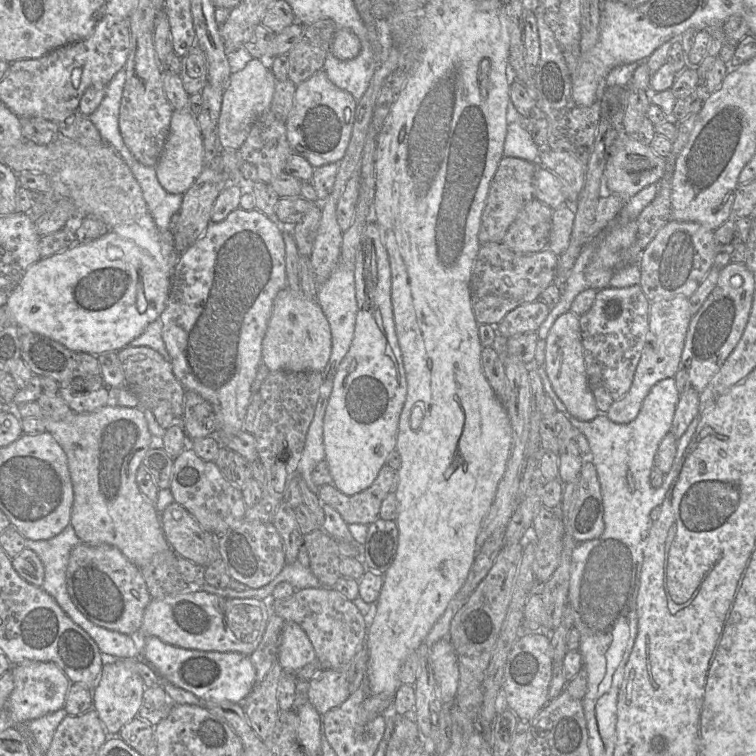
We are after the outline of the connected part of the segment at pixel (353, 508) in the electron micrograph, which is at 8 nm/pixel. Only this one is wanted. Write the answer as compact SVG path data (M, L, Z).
M383 465L370 487L364 491L348 496L333 484L320 486L320 500L337 510L347 524L360 523L369 525L379 517L382 501L393 491L395 473L392 468Z

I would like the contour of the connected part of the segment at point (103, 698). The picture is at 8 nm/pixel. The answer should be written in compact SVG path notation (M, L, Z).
M106 659L102 671L92 689L93 709L96 710L109 736L118 736L121 729L138 716L143 705L143 692L146 686L135 671L122 659Z

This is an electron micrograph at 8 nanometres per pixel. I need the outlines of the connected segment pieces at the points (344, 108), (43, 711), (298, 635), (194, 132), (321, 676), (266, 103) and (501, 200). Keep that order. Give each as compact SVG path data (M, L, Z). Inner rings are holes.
M322 69L296 86L293 107L285 122L287 140L294 154L304 157L314 168L343 159L356 119L358 101L335 86Z
M22 662L12 665L14 688L7 702L9 720L14 725L27 725L33 719L55 712L64 707L70 680L65 673L52 662Z
M285 622L278 651L280 666L296 673L315 659L314 647L303 628L295 622Z
M174 110L169 134L156 165L156 175L161 186L170 194L184 194L204 168L203 135L195 115L189 110Z
M325 669L309 680L308 702L321 715L340 706L350 694L345 670Z
M252 59L242 70L231 74L223 91L221 111L217 123L217 136L221 149L239 149L249 135L254 122L270 109L276 80L268 66L269 61Z
M503 157L497 171L492 178L481 217L480 231L478 234L480 245L485 243L501 243L510 225L523 207L534 199L534 174L537 164L524 159Z

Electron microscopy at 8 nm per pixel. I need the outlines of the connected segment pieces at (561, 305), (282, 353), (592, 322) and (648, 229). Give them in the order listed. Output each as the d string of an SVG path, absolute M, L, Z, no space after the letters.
M598 240L583 246L572 270L566 276L566 289L564 294L561 295L559 302L550 309L547 318L536 331L537 344L533 360L534 366L544 366L546 338L555 320L563 313L570 311L575 297L584 289L588 288L585 280L585 269L594 255Z
M288 287L282 289L274 300L272 314L262 341L262 361L269 371L322 372L330 354L330 326L317 299L296 294Z
M639 284L625 288L606 287L597 290L592 307L579 317L587 380L600 413L607 413L612 403L623 397L631 387L649 331L649 307L650 301Z
M667 171L657 183L655 198L637 216L637 244L644 250L656 233L671 219L671 177Z

